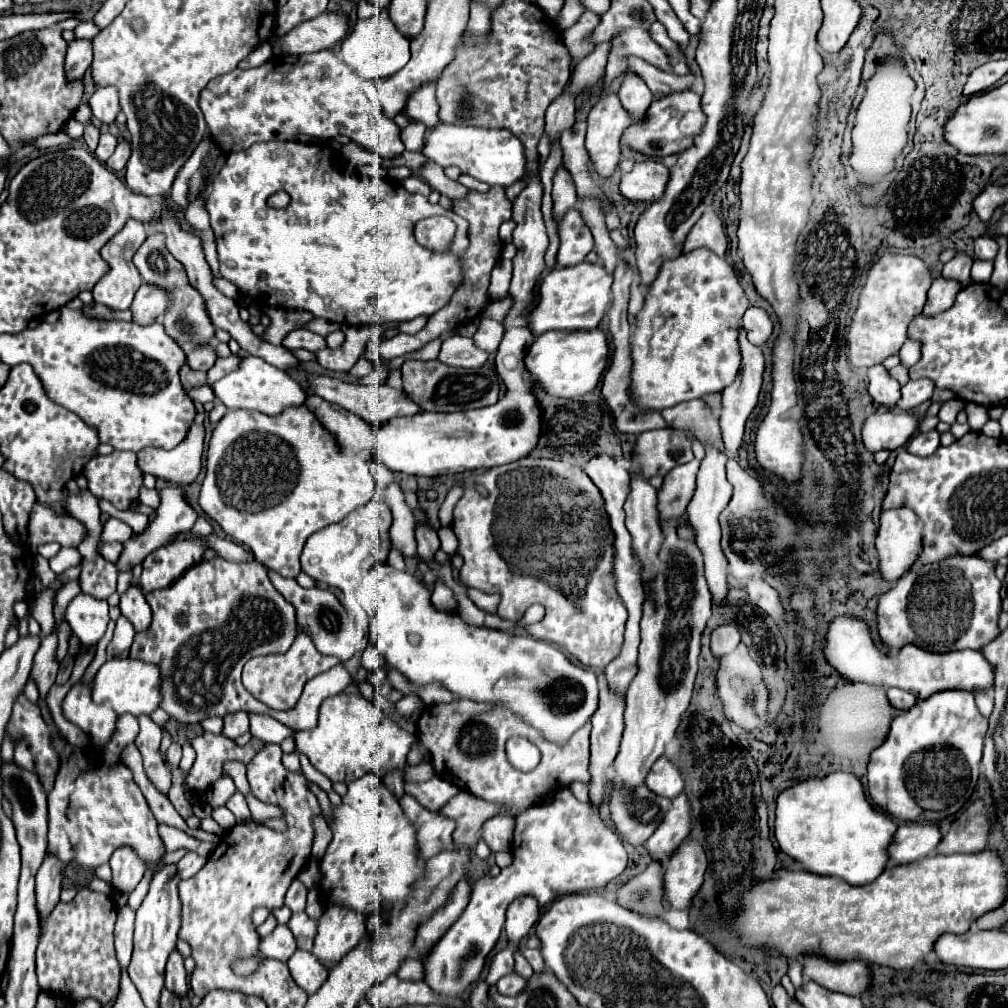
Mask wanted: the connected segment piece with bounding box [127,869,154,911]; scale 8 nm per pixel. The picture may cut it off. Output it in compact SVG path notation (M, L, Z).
M147 869L140 883L137 885L136 889L129 895L127 905L133 910L137 910L142 903L142 900L148 893L150 886L150 881L152 879L152 869Z

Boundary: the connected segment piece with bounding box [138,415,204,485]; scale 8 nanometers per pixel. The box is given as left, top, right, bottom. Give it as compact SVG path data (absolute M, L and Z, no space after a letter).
M196 415L194 427L186 439L166 451L166 449L146 449L138 453L138 465L144 473L152 473L154 477L164 477L170 483L186 485L196 479L200 473L200 457L204 445L204 415Z

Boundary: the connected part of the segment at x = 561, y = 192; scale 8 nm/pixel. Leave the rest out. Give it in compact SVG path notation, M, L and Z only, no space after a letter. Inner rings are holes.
M560 167L554 175L554 189L552 189L552 201L554 201L554 207L552 207L552 215L554 215L554 221L560 223L562 217L574 207L578 195L576 195L576 187L574 187L574 181L570 177L570 173Z

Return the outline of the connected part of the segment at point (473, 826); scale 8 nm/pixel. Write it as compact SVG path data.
M462 791L458 793L458 797L450 799L450 807L442 807L438 813L456 823L456 829L452 833L454 845L460 849L474 849L474 843L478 843L478 831L482 823L494 815L504 813L504 807L486 803Z

